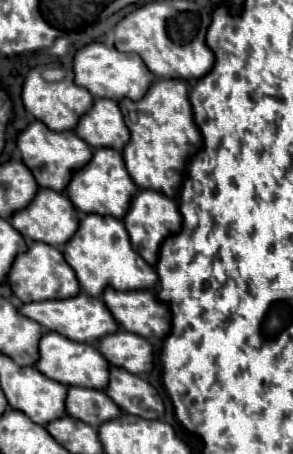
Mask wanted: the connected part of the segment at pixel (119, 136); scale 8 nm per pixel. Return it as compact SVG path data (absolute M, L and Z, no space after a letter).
M95 99L93 107L79 119L77 135L91 147L109 147L123 151L129 141L129 129L123 121L119 103L113 99Z

